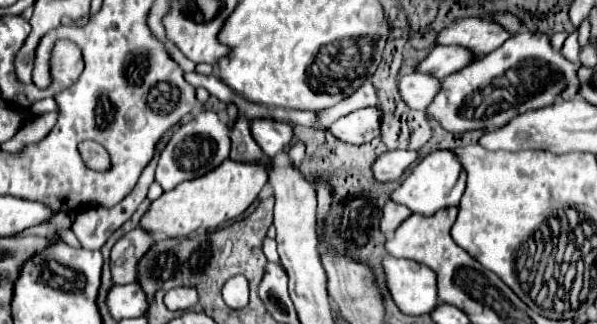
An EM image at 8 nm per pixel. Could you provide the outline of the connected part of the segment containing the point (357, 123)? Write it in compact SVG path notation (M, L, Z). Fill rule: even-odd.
M361 108L337 120L329 130L337 140L349 144L365 144L379 136L381 112L377 108Z

